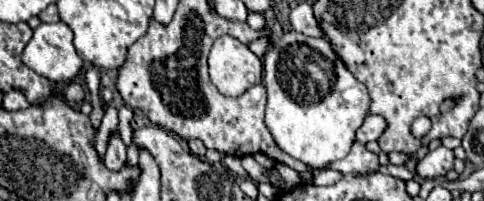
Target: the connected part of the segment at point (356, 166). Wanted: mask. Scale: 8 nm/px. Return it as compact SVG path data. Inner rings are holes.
M354 142L350 154L344 160L336 160L336 164L330 164L328 168L340 170L342 174L366 174L366 172L376 172L378 170L378 156L368 152L364 144Z

